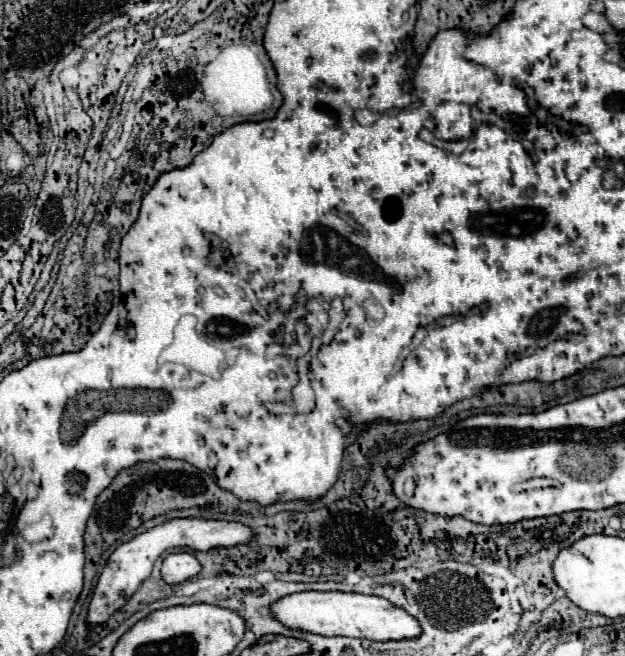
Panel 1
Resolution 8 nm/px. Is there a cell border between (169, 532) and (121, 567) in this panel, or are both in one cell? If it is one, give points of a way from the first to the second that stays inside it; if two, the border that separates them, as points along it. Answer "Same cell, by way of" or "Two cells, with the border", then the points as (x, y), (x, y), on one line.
Same cell, by way of (145, 550)

